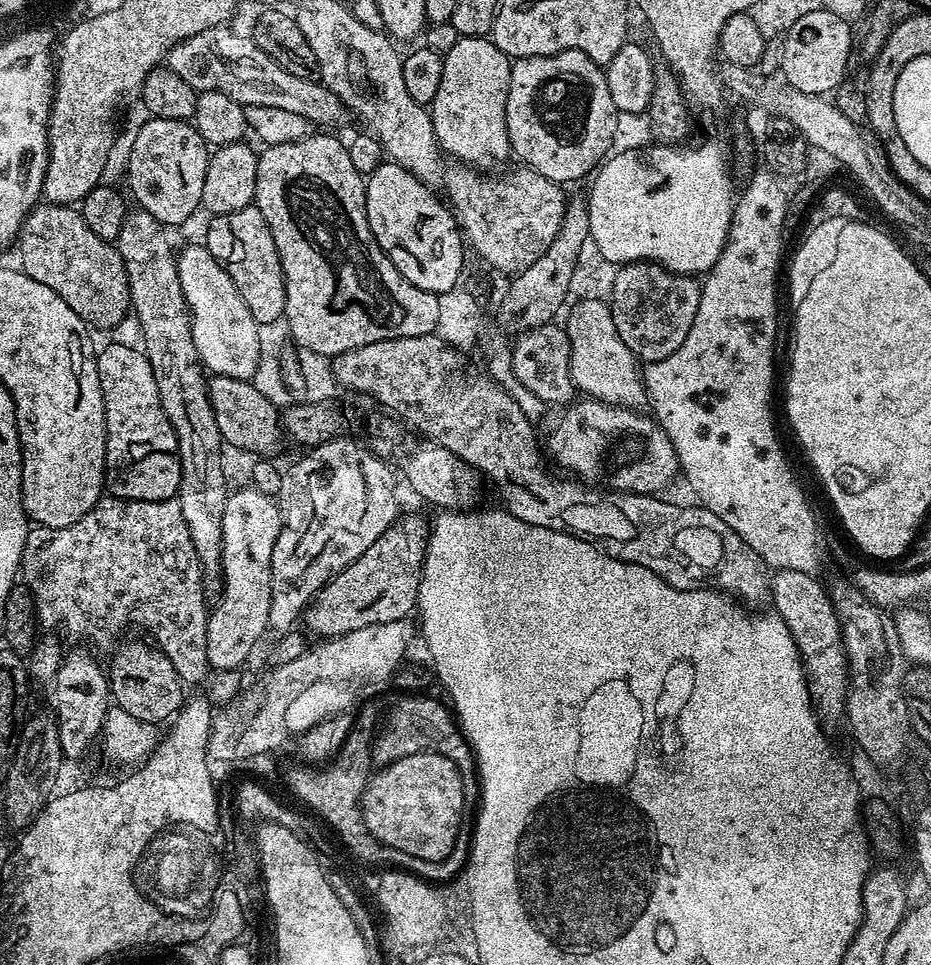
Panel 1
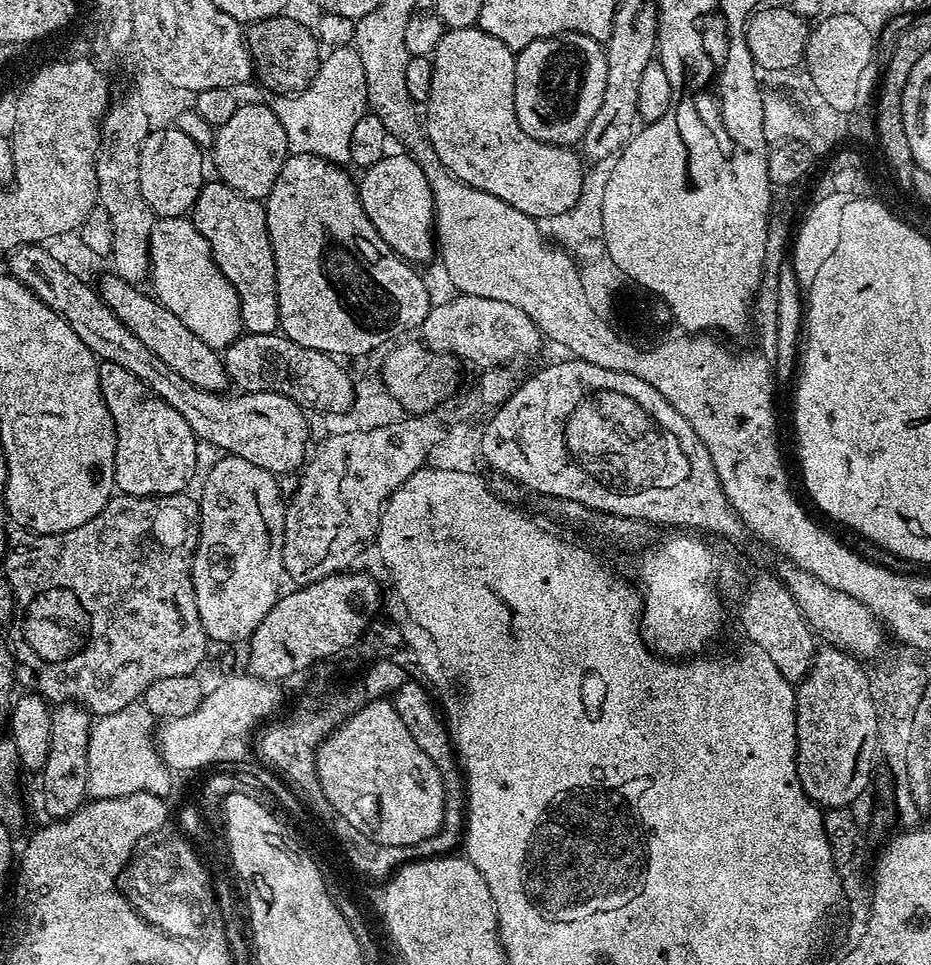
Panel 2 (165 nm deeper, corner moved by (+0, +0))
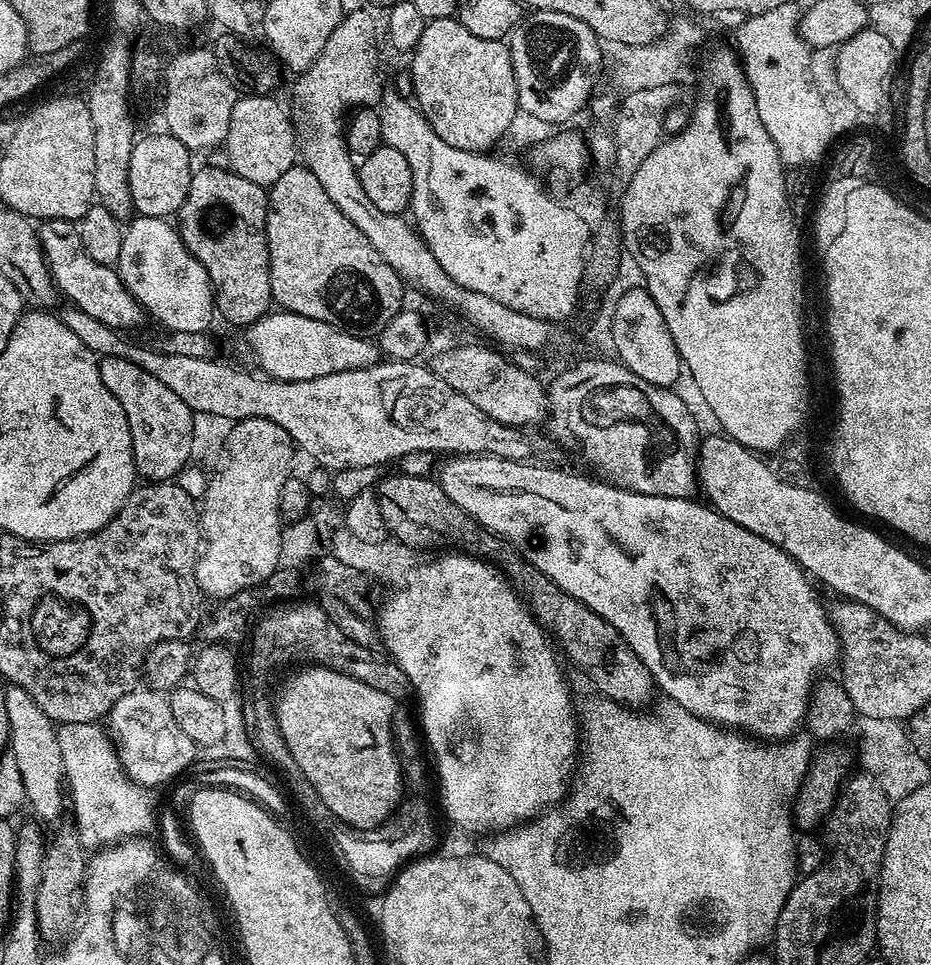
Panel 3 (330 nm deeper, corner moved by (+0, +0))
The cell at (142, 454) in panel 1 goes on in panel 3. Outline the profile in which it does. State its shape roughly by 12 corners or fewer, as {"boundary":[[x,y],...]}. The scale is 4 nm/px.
{"boundary":[[103,357],[130,422],[137,477],[175,481],[192,408],[126,358]]}

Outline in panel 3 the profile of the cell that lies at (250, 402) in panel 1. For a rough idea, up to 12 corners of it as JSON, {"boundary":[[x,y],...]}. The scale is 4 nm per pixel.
{"boundary":[[70,220],[39,225],[61,297],[117,330],[146,313],[111,264],[94,262]]}

